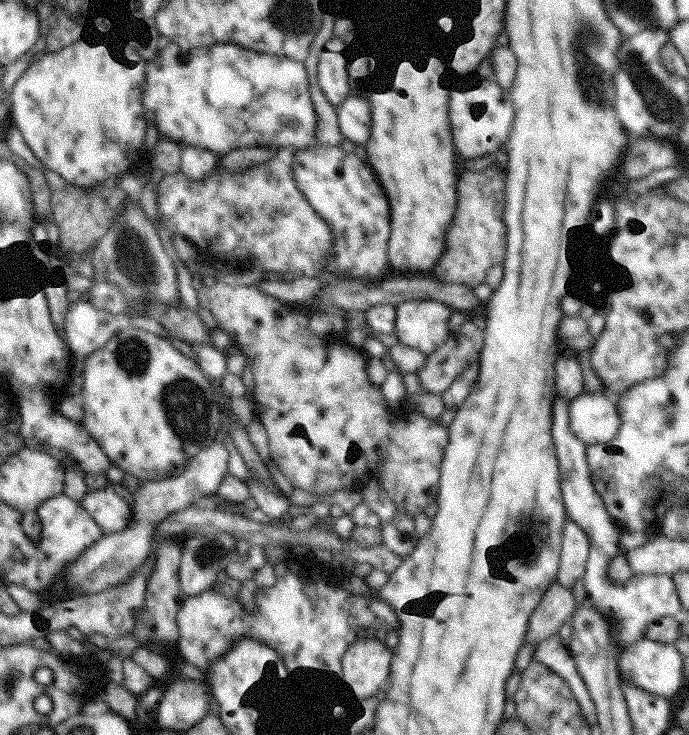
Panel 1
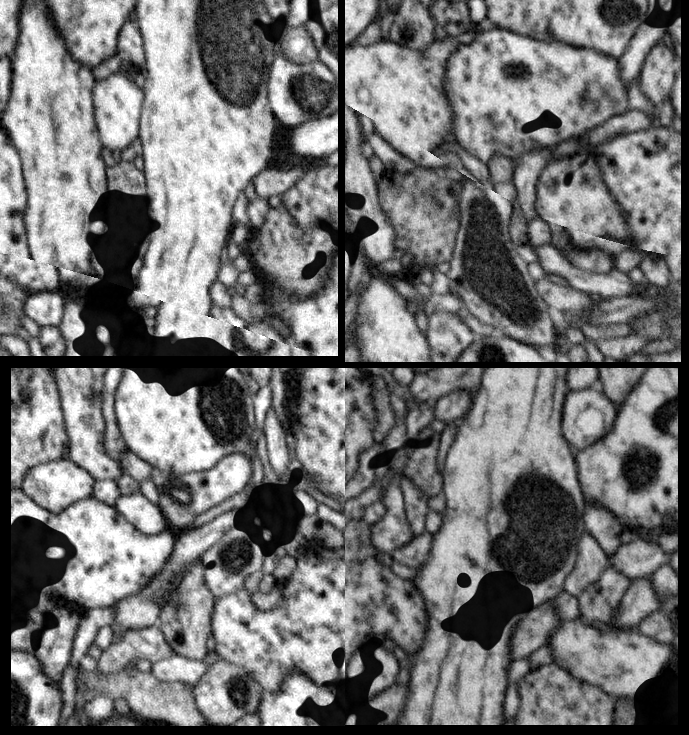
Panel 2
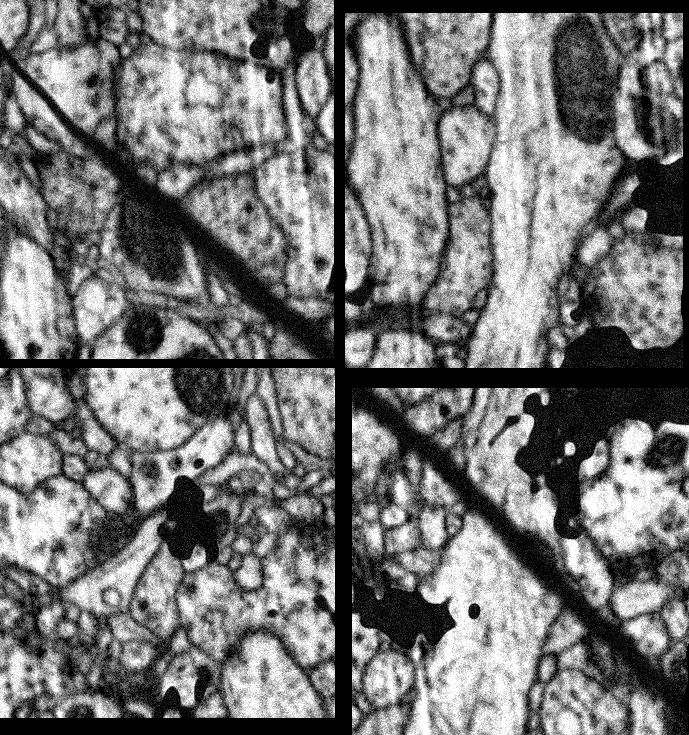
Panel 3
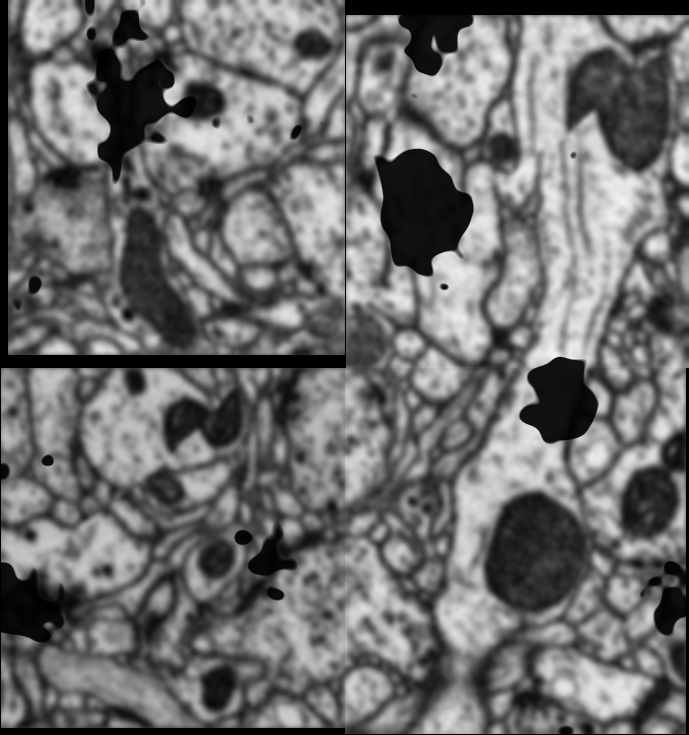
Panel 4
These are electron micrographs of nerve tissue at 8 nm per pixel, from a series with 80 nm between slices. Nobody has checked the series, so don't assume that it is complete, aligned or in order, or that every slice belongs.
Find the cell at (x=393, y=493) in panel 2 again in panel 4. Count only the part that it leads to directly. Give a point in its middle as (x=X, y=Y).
(x=403, y=552)

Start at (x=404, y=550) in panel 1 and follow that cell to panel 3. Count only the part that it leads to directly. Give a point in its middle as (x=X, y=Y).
(x=432, y=522)

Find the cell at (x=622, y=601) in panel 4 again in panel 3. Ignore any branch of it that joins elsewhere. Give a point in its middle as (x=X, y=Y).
(x=633, y=599)

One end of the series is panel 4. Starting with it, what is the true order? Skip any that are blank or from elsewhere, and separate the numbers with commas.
4, 2, 3, 1

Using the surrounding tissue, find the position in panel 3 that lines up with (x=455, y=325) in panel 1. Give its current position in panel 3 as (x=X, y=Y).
(x=433, y=354)

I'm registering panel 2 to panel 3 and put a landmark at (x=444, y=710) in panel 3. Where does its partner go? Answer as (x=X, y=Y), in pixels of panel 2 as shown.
(x=424, y=699)

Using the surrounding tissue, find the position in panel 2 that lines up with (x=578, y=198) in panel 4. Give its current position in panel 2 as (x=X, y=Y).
(x=185, y=141)

